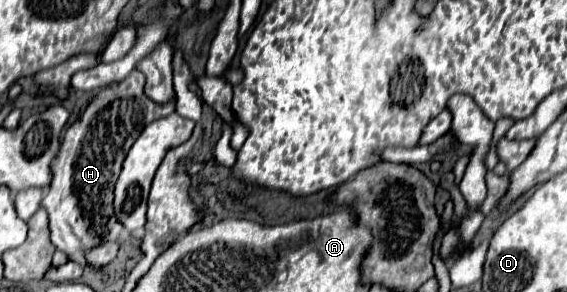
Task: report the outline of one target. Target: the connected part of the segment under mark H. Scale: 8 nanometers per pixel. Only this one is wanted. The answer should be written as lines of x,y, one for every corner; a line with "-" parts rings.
137,71
121,83
101,89
99,95
89,101
85,113
65,129
61,149
51,163
53,179
43,197
43,207
51,223
51,243
85,271
103,273
103,267
87,261
87,253
99,245
99,239
105,239
109,231
107,223
115,217
115,179
119,177
127,151
147,123
175,111
175,99
171,103
151,103
143,89
145,79

